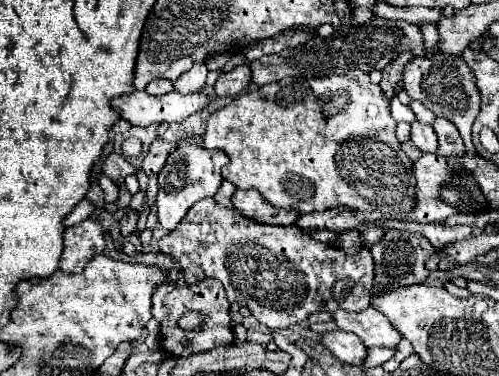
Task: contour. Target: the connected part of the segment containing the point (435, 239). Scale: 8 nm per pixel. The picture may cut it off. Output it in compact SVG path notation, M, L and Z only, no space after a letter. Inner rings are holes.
M381 221L385 227L389 229L403 229L403 231L417 231L421 235L425 235L431 245L435 249L441 249L445 243L457 241L461 237L469 235L469 227L467 225L457 225L457 227L447 227L447 225L423 225L423 223L405 223L405 221Z

